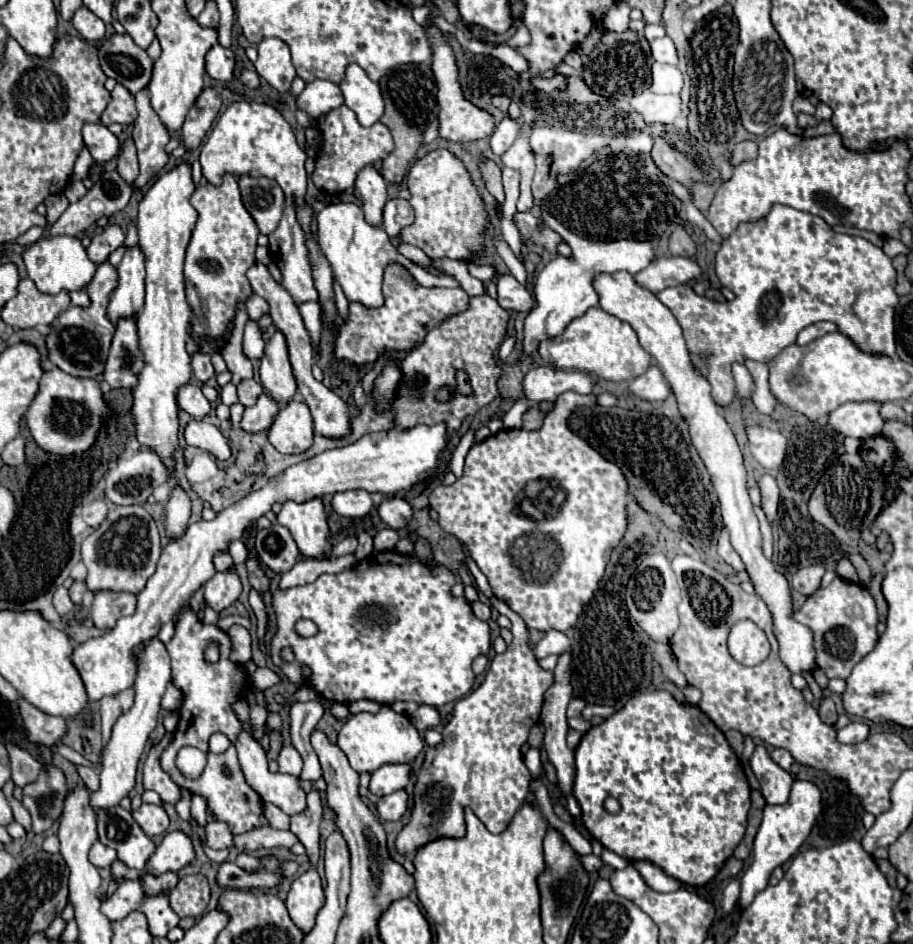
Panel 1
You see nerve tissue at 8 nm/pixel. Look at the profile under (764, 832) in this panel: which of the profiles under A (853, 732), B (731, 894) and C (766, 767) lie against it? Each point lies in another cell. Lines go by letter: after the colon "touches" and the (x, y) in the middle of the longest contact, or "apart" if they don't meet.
A: apart
B: touches (739, 890)
C: touches (787, 797)

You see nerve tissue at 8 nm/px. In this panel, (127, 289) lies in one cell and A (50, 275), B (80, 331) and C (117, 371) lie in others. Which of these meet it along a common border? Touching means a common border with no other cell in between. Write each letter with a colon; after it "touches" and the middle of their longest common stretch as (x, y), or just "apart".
A: apart
B: touches (108, 298)
C: touches (125, 320)

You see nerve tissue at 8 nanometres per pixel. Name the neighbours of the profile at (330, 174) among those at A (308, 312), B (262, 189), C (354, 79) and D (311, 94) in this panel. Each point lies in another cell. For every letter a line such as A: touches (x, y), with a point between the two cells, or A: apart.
A: apart
B: apart
C: touches (357, 117)
D: touches (329, 112)

